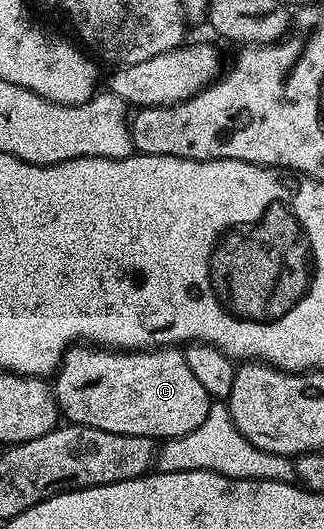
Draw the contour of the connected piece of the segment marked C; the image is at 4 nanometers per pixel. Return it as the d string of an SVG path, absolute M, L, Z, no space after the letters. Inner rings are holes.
M79 343L64 353L54 378L54 393L61 415L73 425L96 427L120 435L144 435L167 440L192 432L206 420L212 399L196 379L181 349L157 347L144 351L115 351L95 344Z

